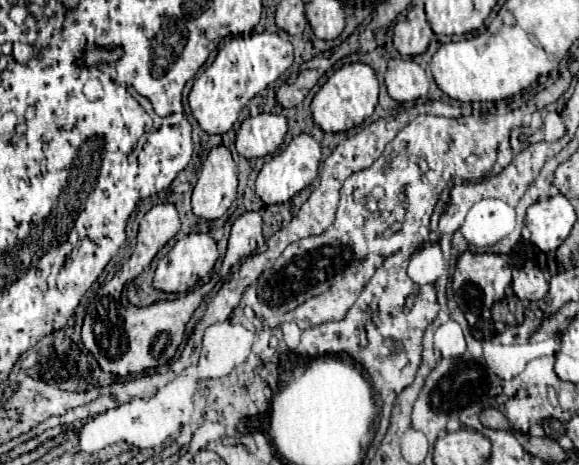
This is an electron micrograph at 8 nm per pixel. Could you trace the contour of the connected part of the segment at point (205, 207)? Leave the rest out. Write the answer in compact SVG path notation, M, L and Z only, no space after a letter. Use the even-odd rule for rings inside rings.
M212 148L192 192L192 210L204 220L216 220L226 214L236 198L238 168L228 148Z

